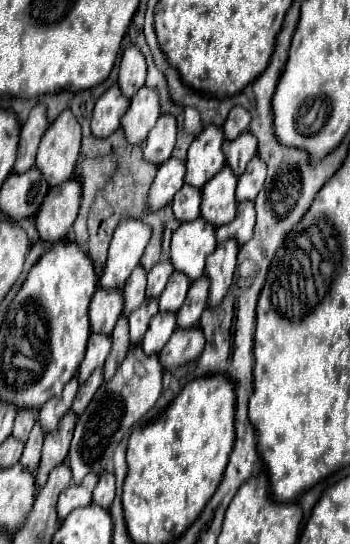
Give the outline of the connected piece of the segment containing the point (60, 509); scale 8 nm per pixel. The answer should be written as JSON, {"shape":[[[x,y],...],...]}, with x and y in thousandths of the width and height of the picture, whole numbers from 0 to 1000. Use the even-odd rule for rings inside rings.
{"shape":[[[254,871],[243,875],[243,882],[220,893],[197,893],[186,904],[174,904],[169,923],[163,923],[163,945],[180,956],[203,938],[226,934],[226,930],[254,930],[260,926],[260,908],[266,897],[277,890],[277,871]]]}

